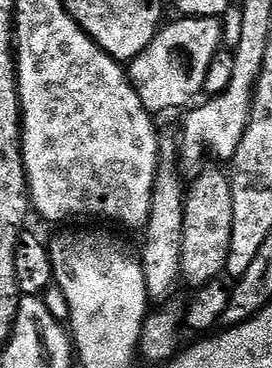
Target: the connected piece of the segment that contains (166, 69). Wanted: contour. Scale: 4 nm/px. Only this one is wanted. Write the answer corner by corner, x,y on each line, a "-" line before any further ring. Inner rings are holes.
186,17
171,21
156,32
147,49
129,62
131,86
137,91
148,113
158,115
170,109
190,106
195,96
204,92
206,77
214,57
221,50
223,25
219,17
-
151,56
159,61
151,61

